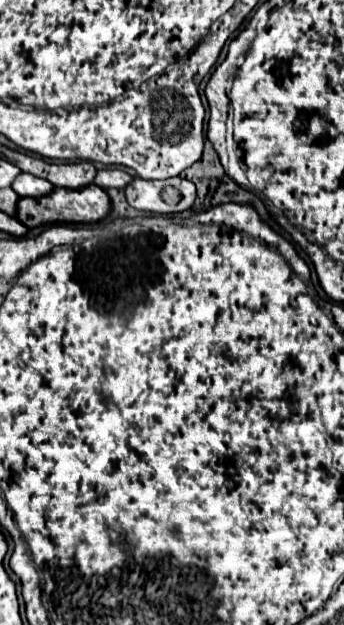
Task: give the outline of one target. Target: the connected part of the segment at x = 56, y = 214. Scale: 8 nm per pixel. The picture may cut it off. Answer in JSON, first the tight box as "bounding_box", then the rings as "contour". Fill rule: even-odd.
{"bounding_box":[18,185,112,227],"contour":[[[88,185],[82,189],[60,189],[56,187],[52,195],[46,197],[24,197],[18,201],[18,219],[26,227],[38,227],[38,225],[52,225],[52,223],[96,223],[104,217],[108,217],[112,209],[112,201],[104,189],[98,185]]]}

